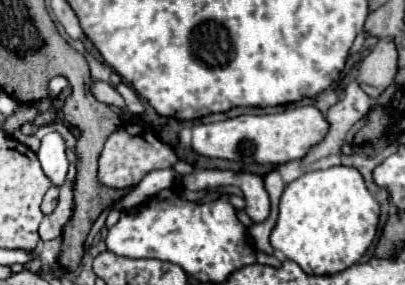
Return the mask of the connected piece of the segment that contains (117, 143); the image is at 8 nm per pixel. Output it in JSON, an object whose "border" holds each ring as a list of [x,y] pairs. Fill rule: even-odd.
{"border":[[[130,124],[130,126],[122,126],[118,128],[118,132],[110,134],[104,150],[100,154],[98,160],[98,178],[102,184],[106,186],[122,186],[122,188],[134,188],[140,184],[140,180],[152,172],[152,170],[160,170],[160,168],[172,168],[176,164],[178,156],[176,152],[166,146],[164,142],[160,142],[150,130],[144,130],[142,126]]]}

